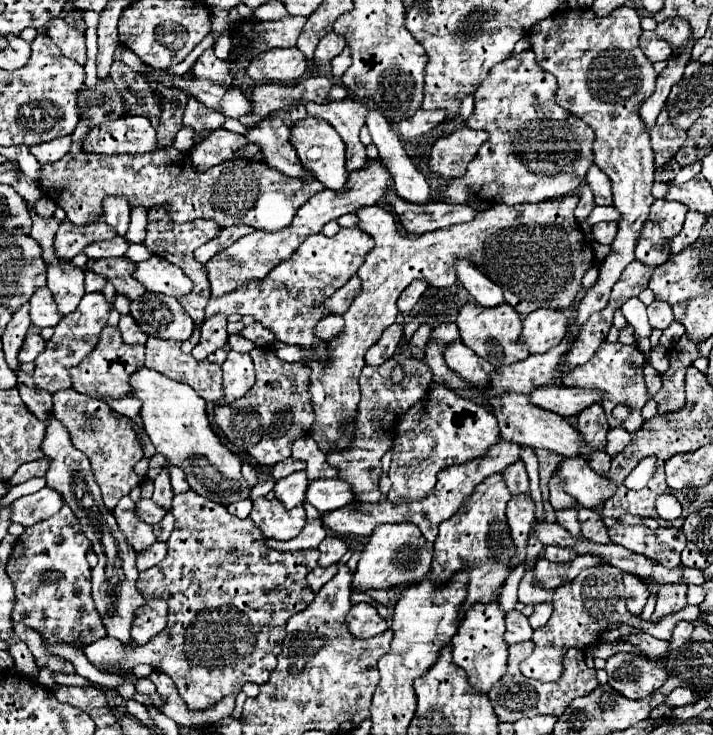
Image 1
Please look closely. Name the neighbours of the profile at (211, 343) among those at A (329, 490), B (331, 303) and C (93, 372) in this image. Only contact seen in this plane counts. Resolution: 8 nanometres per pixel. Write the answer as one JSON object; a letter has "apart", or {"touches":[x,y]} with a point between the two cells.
{"A":"apart","B":"apart","C":"apart"}

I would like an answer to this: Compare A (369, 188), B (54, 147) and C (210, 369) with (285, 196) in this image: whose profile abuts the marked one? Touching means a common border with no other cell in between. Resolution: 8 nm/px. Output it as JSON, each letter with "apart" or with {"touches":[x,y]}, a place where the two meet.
{"A":{"touches":[293,217]},"B":{"touches":[55,161]},"C":"apart"}

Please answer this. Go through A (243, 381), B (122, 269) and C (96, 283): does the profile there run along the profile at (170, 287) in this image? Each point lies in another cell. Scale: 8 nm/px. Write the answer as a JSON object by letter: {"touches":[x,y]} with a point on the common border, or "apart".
{"A":"apart","B":{"touches":[138,279]},"C":"apart"}

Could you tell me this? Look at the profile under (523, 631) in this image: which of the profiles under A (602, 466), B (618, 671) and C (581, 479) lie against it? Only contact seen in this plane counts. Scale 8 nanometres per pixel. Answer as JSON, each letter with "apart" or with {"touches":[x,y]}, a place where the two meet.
{"A":"apart","B":"apart","C":"apart"}

